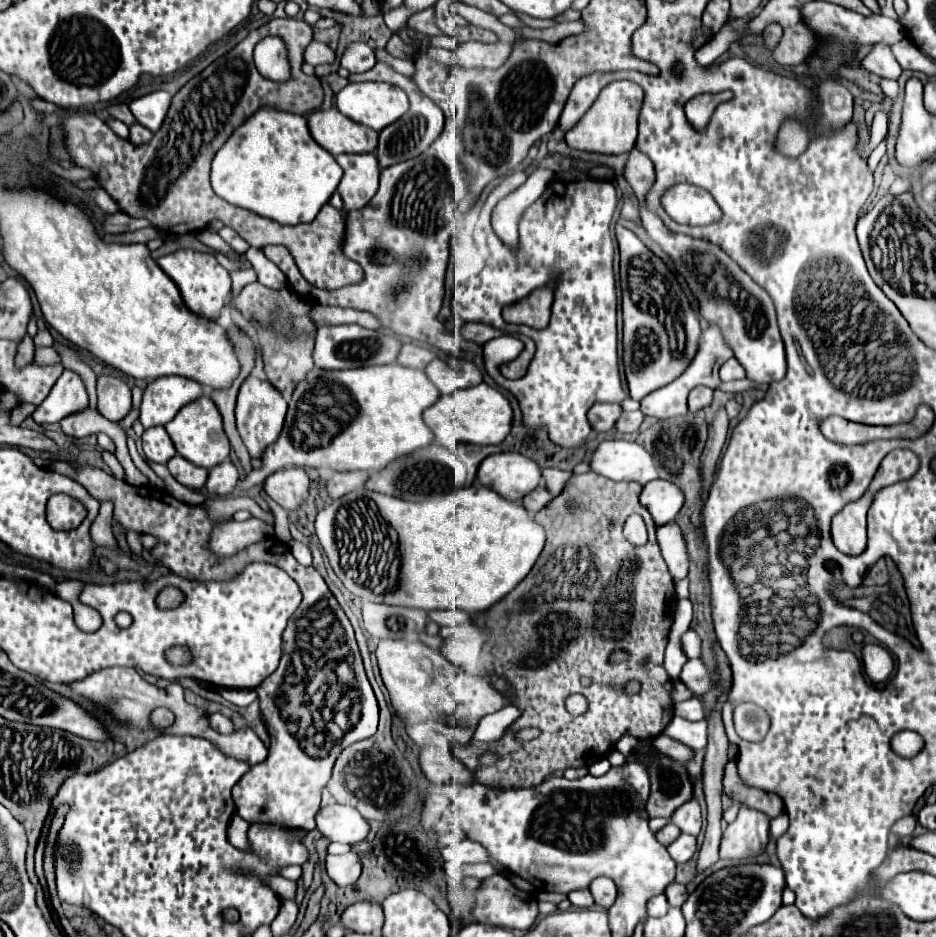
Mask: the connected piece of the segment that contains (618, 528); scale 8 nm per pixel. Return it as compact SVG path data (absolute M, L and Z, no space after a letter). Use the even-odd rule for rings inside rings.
M596 472L572 474L572 478L566 482L562 494L558 494L556 498L552 498L552 502L548 502L542 510L536 512L534 520L536 520L538 524L542 524L544 530L546 530L546 546L544 546L540 558L536 560L536 564L534 564L534 568L530 570L530 574L528 574L510 594L506 594L500 602L496 602L494 606L490 606L490 608L482 614L482 622L484 622L482 628L484 628L484 632L488 634L488 644L486 644L486 648L488 648L488 656L486 656L488 674L494 674L494 676L498 676L498 678L504 676L504 680L506 680L506 682L510 684L510 688L512 688L512 696L506 696L506 698L508 698L508 700L512 702L512 706L516 706L522 714L520 714L520 718L518 718L516 722L512 722L512 724L508 726L508 730L504 732L504 736L502 736L500 740L496 740L496 742L484 744L484 742L472 740L470 746L454 746L454 756L474 774L474 778L476 778L478 784L484 784L484 786L490 786L490 788L496 786L496 788L502 788L502 790L504 790L504 788L508 790L508 788L530 788L530 786L538 786L546 776L550 776L550 774L556 772L556 770L578 768L578 766L590 766L590 764L594 764L596 760L604 758L604 756L608 754L610 746L614 746L614 744L618 742L618 738L620 738L624 732L630 732L630 734L636 736L636 738L652 738L652 736L658 736L658 734L666 728L666 724L670 722L672 712L674 712L674 706L672 706L672 702L670 702L672 680L668 678L668 674L666 674L666 670L664 670L664 666L662 666L664 652L660 652L660 650L664 650L664 648L666 648L666 642L668 642L668 628L664 628L662 622L666 620L668 626L670 626L670 616L672 616L672 610L674 610L674 604L676 604L676 592L674 592L674 580L672 580L672 576L670 576L670 572L668 572L666 562L662 560L662 554L660 554L660 548L658 548L658 542L656 542L656 526L654 526L654 520L652 520L652 516L648 514L648 510L642 508L640 502L638 502L638 494L640 494L640 492L642 492L642 486L640 486L638 482L614 482L614 480L608 480L608 478L604 478L604 476L596 474ZM630 514L640 514L640 516L644 518L646 528L648 528L648 544L642 546L642 548L632 546L632 544L630 544L628 540L624 540L624 536L622 536L622 526L624 526L624 522L626 522L626 518L628 518ZM618 648L630 652L630 660L626 660L626 662L622 662L622 664L618 664L618 666L612 666L612 664L610 664L610 654L612 654L614 650L618 650ZM642 660L648 660L646 666L640 666ZM582 676L588 676L588 678L592 680L592 684L590 684L590 686L580 686L580 678L582 678ZM630 680L638 680L638 682L642 684L642 690L640 690L636 696L624 694L624 682L630 682ZM570 694L584 694L584 696L586 696L586 700L588 700L588 704L590 704L590 708L588 708L586 714L582 714L582 716L572 716L572 714L566 712L564 700L566 700L566 696L570 696ZM524 726L536 726L536 728L540 728L540 736L534 738L534 740L530 740L530 742L516 742L514 734L516 734L516 730L520 730L520 728L524 728ZM486 750L498 752L498 754L500 754L500 760L498 760L494 766L486 766L486 768L484 768L484 766L478 764L478 758L480 758L480 754L484 754Z

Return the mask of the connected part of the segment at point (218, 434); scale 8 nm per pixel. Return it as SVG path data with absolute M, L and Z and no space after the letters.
M200 396L198 400L186 404L178 414L176 418L172 418L166 426L166 432L168 436L172 438L174 446L176 446L176 452L190 460L192 464L196 466L202 466L202 468L214 468L216 464L228 460L228 454L230 454L230 442L224 434L224 428L222 428L222 416L216 408L216 404L208 398L208 396Z

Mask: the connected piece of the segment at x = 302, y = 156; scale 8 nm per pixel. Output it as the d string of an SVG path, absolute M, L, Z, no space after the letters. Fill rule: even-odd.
M258 110L258 114L250 116L242 126L238 126L238 130L234 130L212 162L212 188L220 198L250 212L258 212L278 224L300 224L314 220L320 208L334 194L340 178L342 172L338 162L330 152L314 142L308 132L306 118L286 114L284 110Z

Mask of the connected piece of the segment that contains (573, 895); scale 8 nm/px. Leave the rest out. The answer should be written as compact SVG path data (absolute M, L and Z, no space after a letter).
M574 890L568 894L568 900L576 906L576 908L590 908L594 906L594 898L588 890Z

